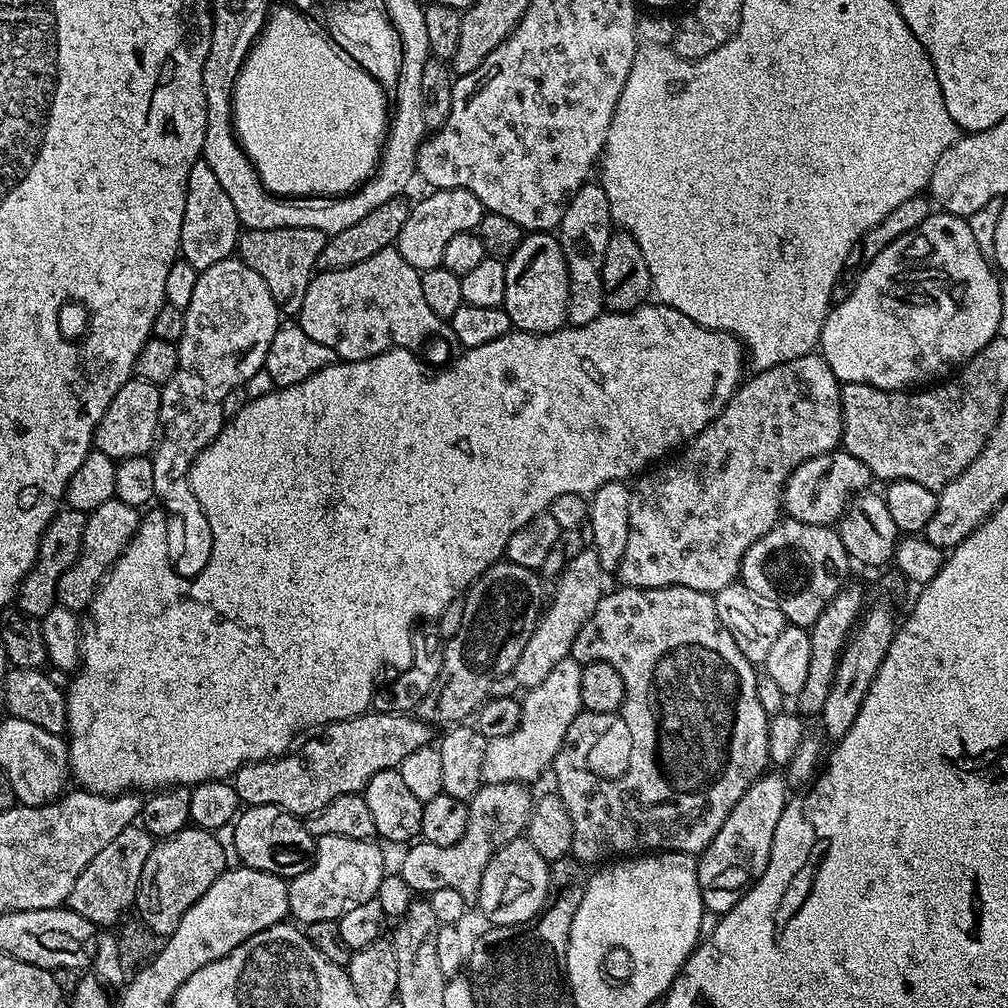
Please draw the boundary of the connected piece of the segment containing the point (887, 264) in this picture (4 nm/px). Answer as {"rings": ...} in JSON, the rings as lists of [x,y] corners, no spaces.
{"rings":[[[943,210],[926,218],[914,230],[902,234],[886,250],[882,250],[867,264],[863,265],[860,277],[855,277],[852,290],[846,299],[839,301],[829,311],[828,316],[824,319],[824,324],[818,330],[818,352],[834,370],[834,374],[844,384],[869,384],[875,388],[891,388],[893,390],[904,390],[909,386],[924,386],[929,382],[935,381],[939,372],[944,372],[947,368],[951,370],[959,369],[972,361],[978,353],[993,343],[992,339],[998,336],[998,318],[1002,318],[1002,298],[1000,297],[1001,281],[990,263],[989,257],[974,242],[974,230],[970,230],[967,219],[962,216],[955,216]]]}

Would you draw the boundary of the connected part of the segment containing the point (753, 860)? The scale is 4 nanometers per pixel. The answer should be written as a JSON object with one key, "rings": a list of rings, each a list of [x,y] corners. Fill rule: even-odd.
{"rings":[[[765,774],[748,787],[746,794],[738,798],[734,810],[722,822],[722,830],[714,834],[714,842],[699,853],[696,862],[698,886],[702,902],[709,913],[723,914],[740,901],[747,892],[762,878],[770,862],[770,846],[774,842],[774,829],[778,827],[778,818],[788,805],[790,789],[783,775]]]}

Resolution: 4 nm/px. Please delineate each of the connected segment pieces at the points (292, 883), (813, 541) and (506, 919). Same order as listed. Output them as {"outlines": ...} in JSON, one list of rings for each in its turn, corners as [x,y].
{"outlines":[[[[321,836],[315,841],[312,864],[302,874],[288,880],[288,910],[293,921],[301,925],[310,922],[326,922],[339,920],[346,910],[354,910],[354,906],[362,906],[362,902],[376,899],[376,891],[386,875],[384,868],[384,852],[379,843],[372,840],[355,840],[341,836]]],[[[784,518],[746,550],[739,579],[750,586],[754,594],[774,602],[788,624],[809,629],[827,603],[846,584],[848,564],[850,557],[835,527]]],[[[527,838],[519,840],[511,840],[506,842],[506,846],[502,846],[492,855],[490,862],[486,866],[486,870],[482,874],[482,886],[478,890],[475,903],[480,904],[480,912],[489,921],[492,926],[502,924],[521,924],[530,918],[540,915],[540,907],[546,902],[548,897],[548,870],[549,861],[542,858],[542,854],[538,854],[538,850],[534,850],[534,846],[530,846]]]]}

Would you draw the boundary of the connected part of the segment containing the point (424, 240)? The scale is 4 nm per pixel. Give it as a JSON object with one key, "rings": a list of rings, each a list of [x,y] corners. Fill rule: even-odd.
{"rings":[[[441,188],[427,193],[425,200],[411,205],[406,222],[396,239],[395,248],[400,251],[402,258],[410,262],[419,272],[425,272],[431,268],[439,268],[442,265],[442,253],[446,251],[446,242],[454,238],[459,232],[470,232],[479,229],[485,208],[470,190],[461,188]]]}

